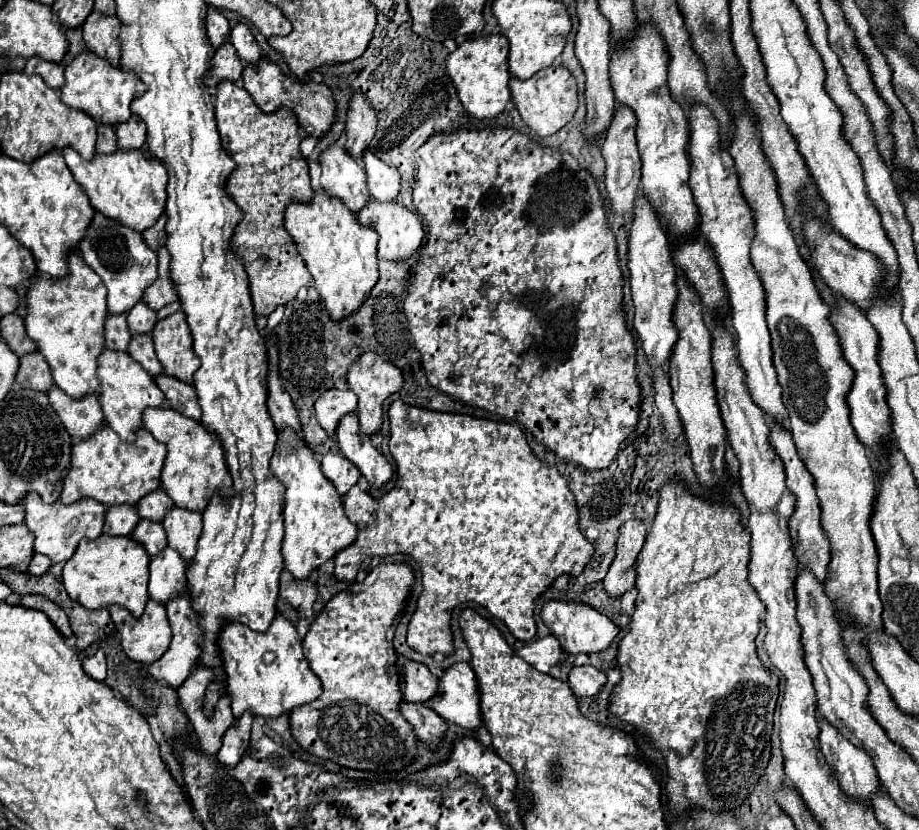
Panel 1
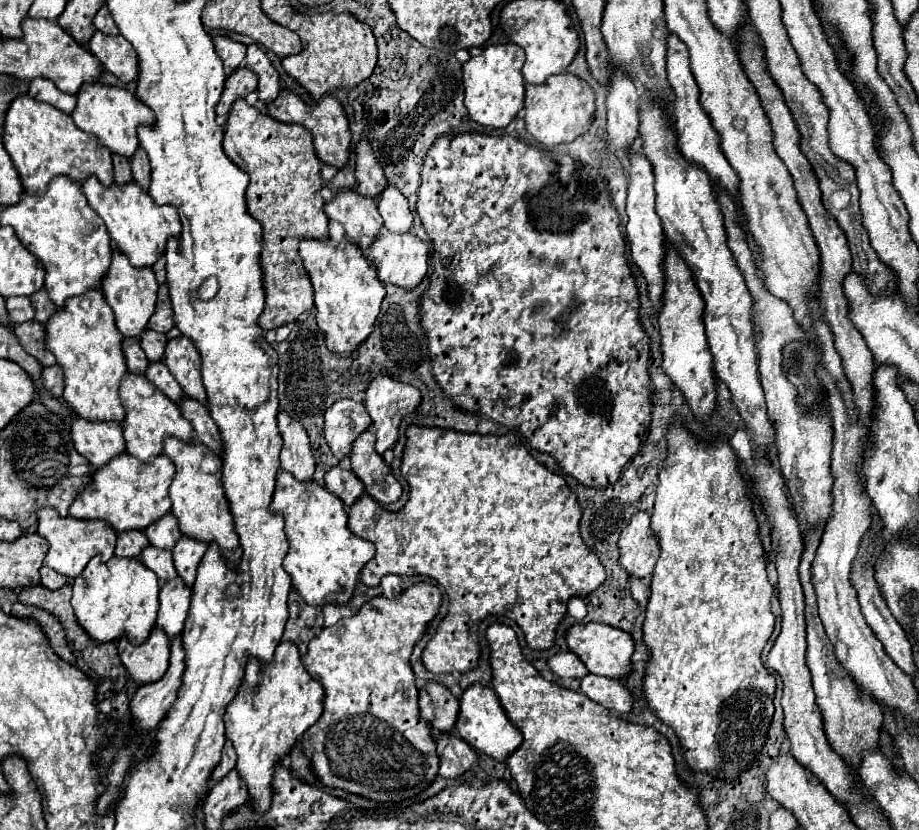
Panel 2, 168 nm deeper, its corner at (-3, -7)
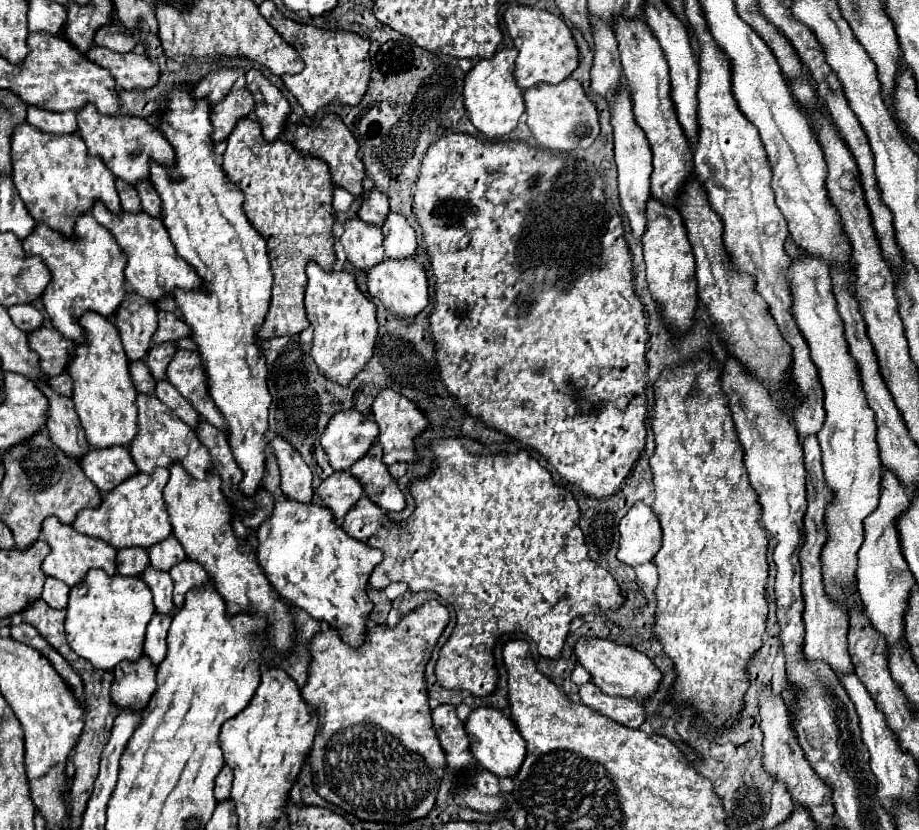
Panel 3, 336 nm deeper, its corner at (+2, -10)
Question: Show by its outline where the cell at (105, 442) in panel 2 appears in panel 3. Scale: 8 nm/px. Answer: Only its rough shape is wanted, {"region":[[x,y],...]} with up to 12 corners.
{"region":[[122,445],[90,447],[80,459],[102,493],[138,473]]}

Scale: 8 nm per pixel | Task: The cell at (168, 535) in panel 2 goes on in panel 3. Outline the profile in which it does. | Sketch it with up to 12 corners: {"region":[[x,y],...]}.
{"region":[[174,535],[152,545],[150,565],[170,571],[186,557]]}

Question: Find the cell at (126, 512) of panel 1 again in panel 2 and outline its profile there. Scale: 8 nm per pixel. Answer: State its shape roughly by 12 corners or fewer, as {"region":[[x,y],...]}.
{"region":[[141,530],[117,534],[115,556],[137,558],[149,540]]}

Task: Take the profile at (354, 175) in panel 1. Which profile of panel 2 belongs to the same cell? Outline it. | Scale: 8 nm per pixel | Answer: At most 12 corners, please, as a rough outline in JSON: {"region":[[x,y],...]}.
{"region":[[355,190],[335,194],[325,214],[361,248],[383,226],[377,202]]}

